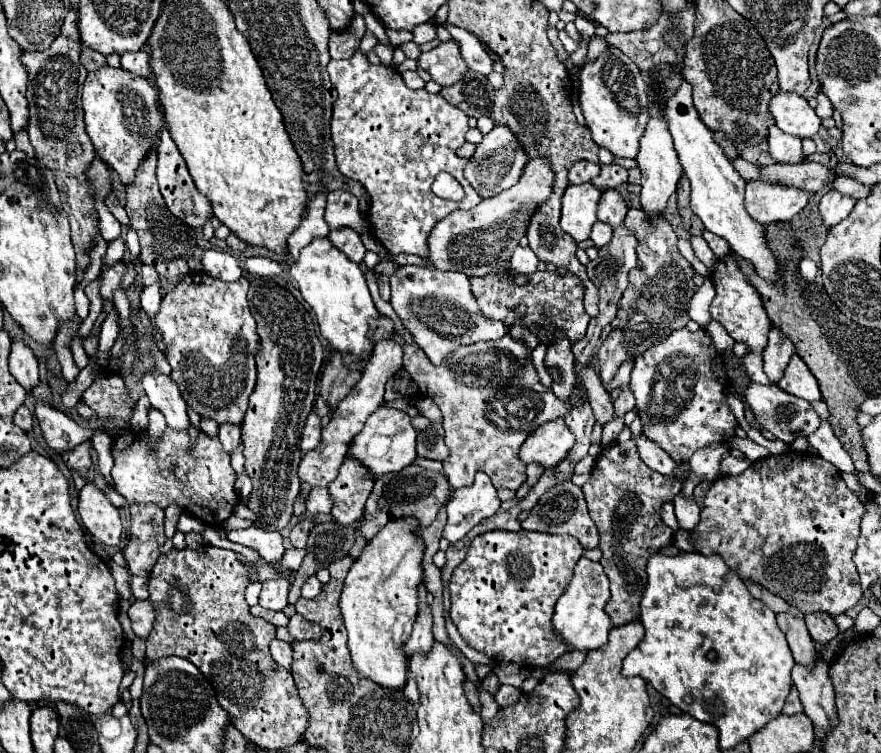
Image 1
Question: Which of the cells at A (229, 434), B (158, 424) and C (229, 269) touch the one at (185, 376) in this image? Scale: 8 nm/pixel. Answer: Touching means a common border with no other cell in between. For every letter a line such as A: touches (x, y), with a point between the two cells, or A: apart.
A: touches (230, 422)
B: apart
C: touches (219, 278)

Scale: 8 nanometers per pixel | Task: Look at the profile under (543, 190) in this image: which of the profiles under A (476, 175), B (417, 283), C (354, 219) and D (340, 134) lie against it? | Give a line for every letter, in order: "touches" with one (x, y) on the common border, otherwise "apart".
A: touches (508, 187)
B: touches (453, 271)
C: apart
D: touches (445, 217)

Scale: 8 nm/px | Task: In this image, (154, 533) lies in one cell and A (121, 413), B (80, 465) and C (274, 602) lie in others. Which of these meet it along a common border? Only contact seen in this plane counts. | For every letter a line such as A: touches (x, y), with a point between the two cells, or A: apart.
A: touches (147, 503)
B: apart
C: apart

